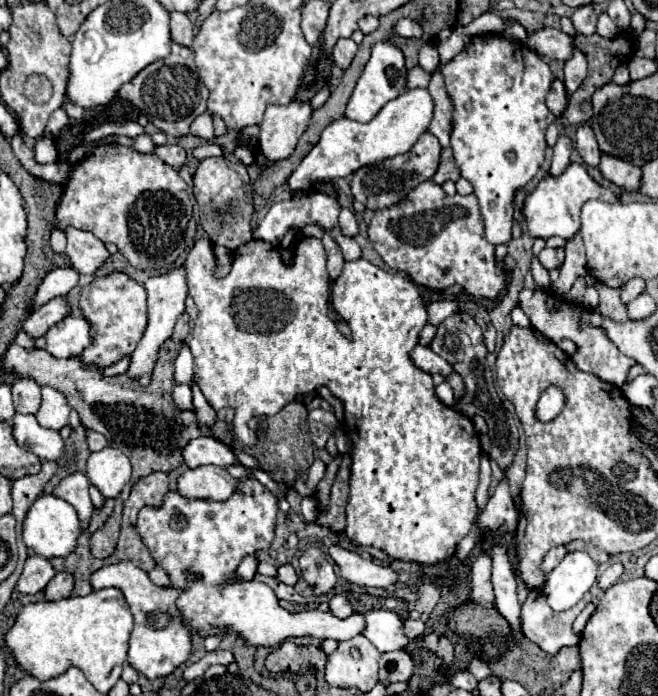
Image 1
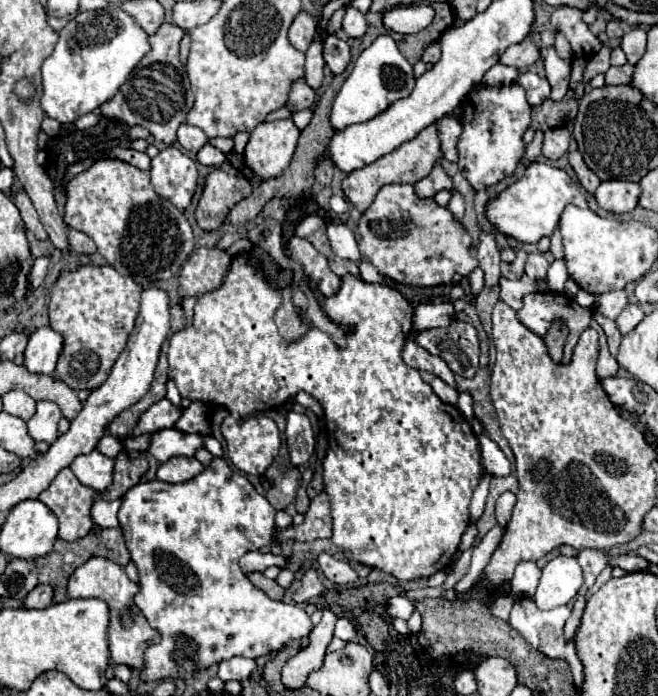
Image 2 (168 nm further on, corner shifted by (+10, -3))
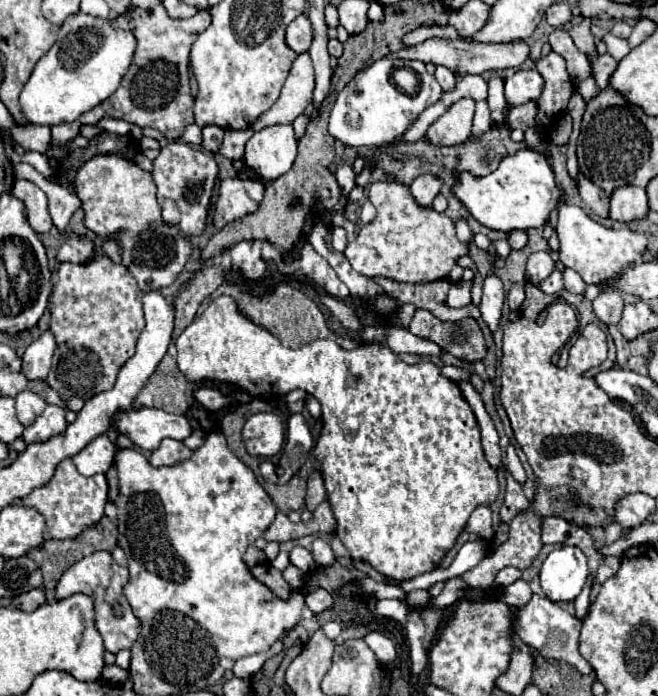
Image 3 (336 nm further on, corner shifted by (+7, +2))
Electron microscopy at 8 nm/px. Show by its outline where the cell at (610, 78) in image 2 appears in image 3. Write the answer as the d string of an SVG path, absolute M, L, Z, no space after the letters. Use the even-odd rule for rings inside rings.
M597 54L591 62L591 74L595 78L597 88L605 90L609 86L609 76L617 68L617 60L611 54Z

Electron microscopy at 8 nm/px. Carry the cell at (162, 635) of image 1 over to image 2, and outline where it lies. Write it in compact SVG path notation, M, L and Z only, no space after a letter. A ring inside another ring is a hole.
M92 557L84 565L80 565L68 579L68 597L70 599L98 597L108 603L108 607L110 607L108 641L110 641L112 661L116 665L128 665L132 669L142 669L146 647L158 643L160 635L146 623L146 617L142 615L142 611L138 611L138 607L134 607L136 593L138 593L138 585L128 579L124 569L118 563L114 563L110 559L102 559L102 557Z

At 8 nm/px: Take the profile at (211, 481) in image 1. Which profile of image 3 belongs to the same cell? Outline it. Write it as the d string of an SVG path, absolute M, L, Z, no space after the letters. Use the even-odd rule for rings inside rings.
M165 438L157 450L153 450L149 462L153 466L171 466L171 464L177 464L181 460L187 460L191 456L191 450L179 442L179 440L173 440L173 438Z

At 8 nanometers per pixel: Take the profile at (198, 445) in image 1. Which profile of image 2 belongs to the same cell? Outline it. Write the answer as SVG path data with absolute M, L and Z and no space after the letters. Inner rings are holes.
M162 429L152 435L152 443L148 447L148 453L164 463L166 459L172 459L174 455L194 457L196 451L202 447L204 447L204 441L200 435L182 433L176 429Z

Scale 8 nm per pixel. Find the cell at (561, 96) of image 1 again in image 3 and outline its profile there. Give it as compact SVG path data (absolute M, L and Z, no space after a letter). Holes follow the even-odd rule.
M517 70L505 80L505 100L509 106L521 106L537 100L543 90L543 78L537 70Z

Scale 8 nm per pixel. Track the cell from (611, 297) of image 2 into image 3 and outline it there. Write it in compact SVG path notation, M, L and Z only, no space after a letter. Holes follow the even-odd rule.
M605 288L595 300L593 300L593 312L595 316L611 326L611 324L619 324L621 320L621 312L623 312L623 298L621 292L615 288Z

